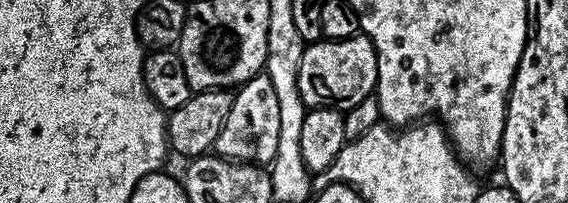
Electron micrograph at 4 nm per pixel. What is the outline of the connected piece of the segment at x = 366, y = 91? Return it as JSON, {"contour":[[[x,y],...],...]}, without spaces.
{"contour":[[[357,33],[345,39],[321,38],[318,43],[309,43],[302,53],[302,65],[298,65],[298,93],[302,93],[305,108],[333,107],[339,111],[349,111],[358,105],[358,101],[366,101],[376,90],[378,81],[378,53],[372,40],[363,33]]]}

